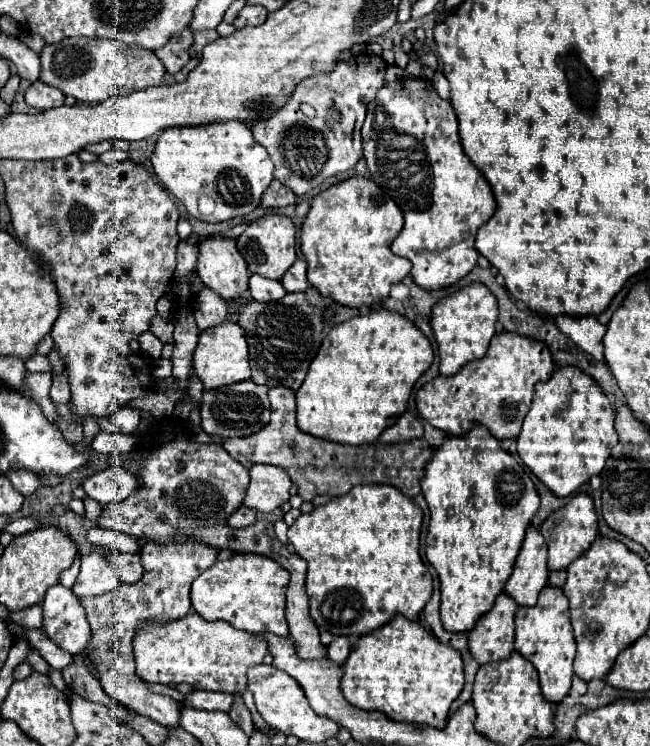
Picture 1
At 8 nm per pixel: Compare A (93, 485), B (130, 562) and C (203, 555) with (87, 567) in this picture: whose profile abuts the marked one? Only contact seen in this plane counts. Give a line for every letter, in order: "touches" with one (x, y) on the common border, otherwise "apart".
A: apart
B: touches (114, 569)
C: touches (101, 594)

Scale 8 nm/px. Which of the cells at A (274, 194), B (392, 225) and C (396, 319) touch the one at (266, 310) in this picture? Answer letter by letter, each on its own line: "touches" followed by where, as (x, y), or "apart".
A: apart
B: touches (332, 298)
C: touches (319, 347)

